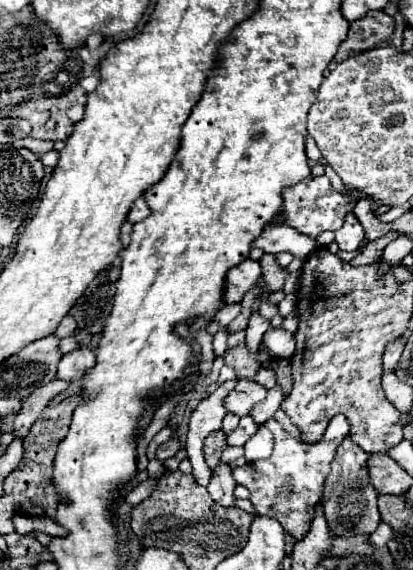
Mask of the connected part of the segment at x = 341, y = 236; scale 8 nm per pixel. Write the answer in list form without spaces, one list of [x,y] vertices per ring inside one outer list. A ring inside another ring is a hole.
[[[352,212],[346,214],[344,226],[334,234],[336,234],[336,242],[338,242],[340,250],[358,250],[364,242],[364,230]]]

